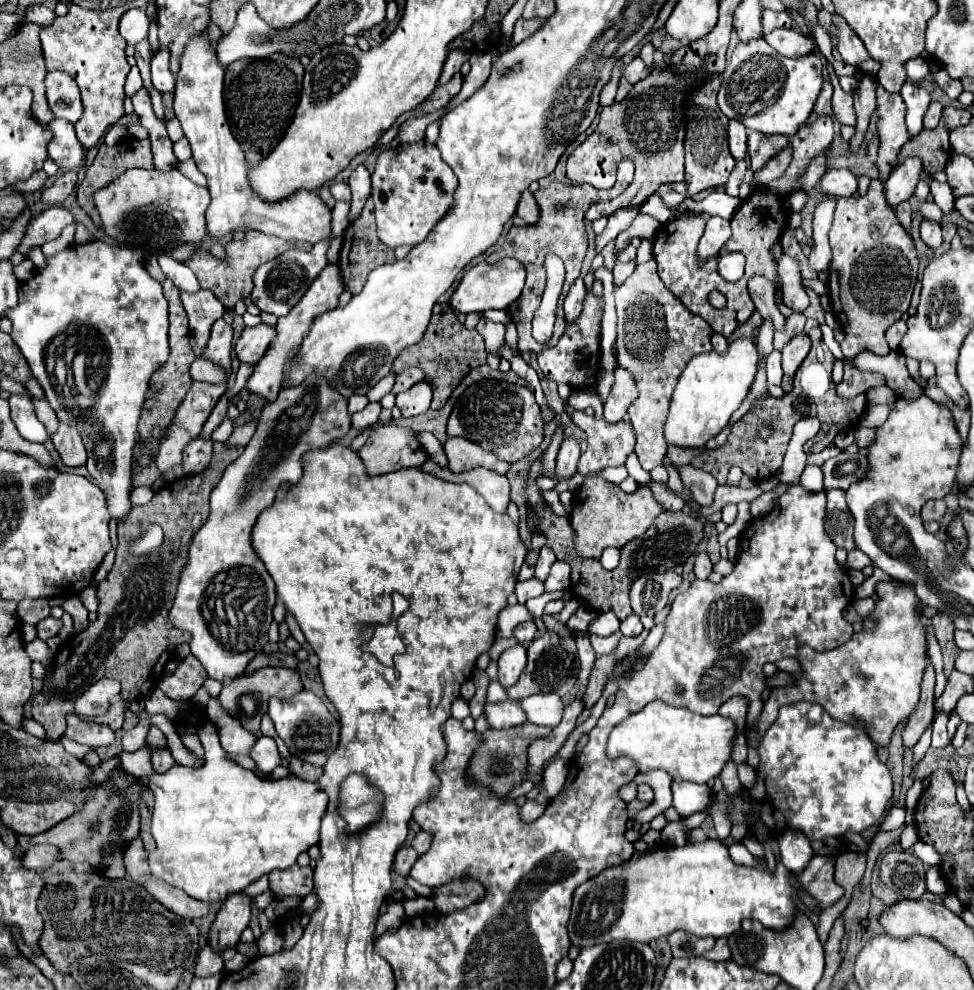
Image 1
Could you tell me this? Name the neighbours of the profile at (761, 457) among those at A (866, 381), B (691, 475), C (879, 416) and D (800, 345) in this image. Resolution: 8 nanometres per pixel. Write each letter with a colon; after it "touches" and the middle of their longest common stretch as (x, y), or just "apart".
A: touches (844, 397)
B: touches (706, 472)
C: touches (862, 415)
D: touches (802, 361)

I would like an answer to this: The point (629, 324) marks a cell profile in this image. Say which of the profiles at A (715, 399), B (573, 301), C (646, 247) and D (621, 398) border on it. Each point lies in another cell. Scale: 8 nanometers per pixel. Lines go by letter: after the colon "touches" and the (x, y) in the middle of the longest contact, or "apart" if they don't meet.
A: touches (673, 392)
B: apart
C: touches (644, 262)
D: touches (636, 385)

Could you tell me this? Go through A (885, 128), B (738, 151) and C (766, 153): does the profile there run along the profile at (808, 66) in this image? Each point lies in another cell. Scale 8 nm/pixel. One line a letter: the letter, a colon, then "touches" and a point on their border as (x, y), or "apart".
A: apart
B: touches (740, 122)
C: touches (769, 134)

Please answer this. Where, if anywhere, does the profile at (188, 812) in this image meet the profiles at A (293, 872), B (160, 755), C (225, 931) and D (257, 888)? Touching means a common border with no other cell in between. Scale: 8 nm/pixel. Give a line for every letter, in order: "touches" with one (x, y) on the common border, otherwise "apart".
A: touches (280, 869)
B: touches (150, 758)
C: touches (230, 895)
D: touches (255, 880)

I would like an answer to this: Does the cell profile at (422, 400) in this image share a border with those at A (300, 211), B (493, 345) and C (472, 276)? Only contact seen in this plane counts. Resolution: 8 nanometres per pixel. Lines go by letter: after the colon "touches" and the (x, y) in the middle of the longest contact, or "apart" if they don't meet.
A: apart
B: apart
C: apart

